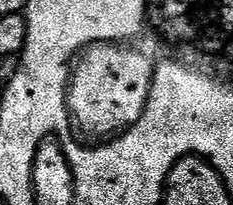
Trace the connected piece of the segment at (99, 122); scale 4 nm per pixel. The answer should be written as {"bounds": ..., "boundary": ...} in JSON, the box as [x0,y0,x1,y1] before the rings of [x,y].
{"bounds":[67,42,153,139],"boundary":[[[98,42],[90,46],[82,51],[71,70],[67,108],[73,122],[80,131],[102,137],[98,139],[125,132],[143,114],[153,77],[153,66],[135,46],[119,42]]]}

